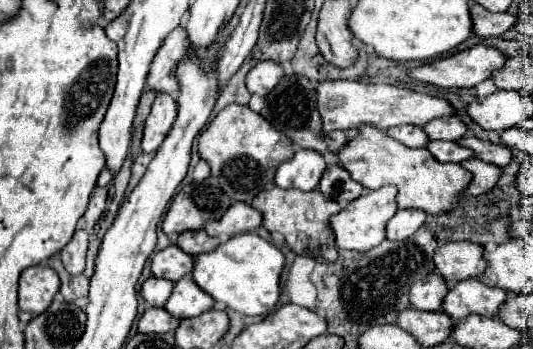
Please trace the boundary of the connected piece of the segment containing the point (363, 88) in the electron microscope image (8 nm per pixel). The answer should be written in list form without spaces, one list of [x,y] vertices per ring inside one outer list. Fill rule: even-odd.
[[[323,81],[317,87],[317,109],[323,119],[323,131],[357,129],[361,123],[371,123],[379,129],[391,129],[395,125],[419,125],[453,113],[453,107],[439,97],[415,93],[393,85],[373,85],[359,81]]]

